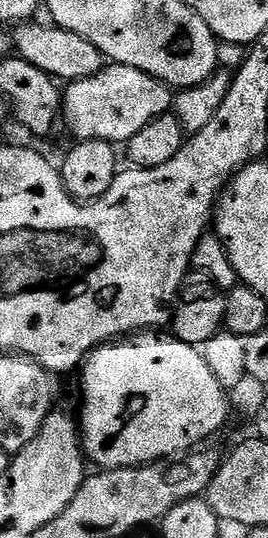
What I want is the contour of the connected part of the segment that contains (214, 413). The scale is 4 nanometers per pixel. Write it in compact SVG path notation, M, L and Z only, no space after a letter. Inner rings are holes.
M152 329L134 335L128 335L112 342L110 345L104 345L95 348L81 364L83 371L83 412L78 412L79 430L81 432L81 442L86 458L96 463L96 468L116 471L118 467L144 467L146 463L158 463L160 459L169 459L182 456L192 449L198 448L206 439L211 439L227 423L227 418L231 415L231 403L227 400L229 395L228 388L222 387L213 377L209 365L205 365L203 353L199 347L191 347L187 343L176 339L174 334L160 333Z

